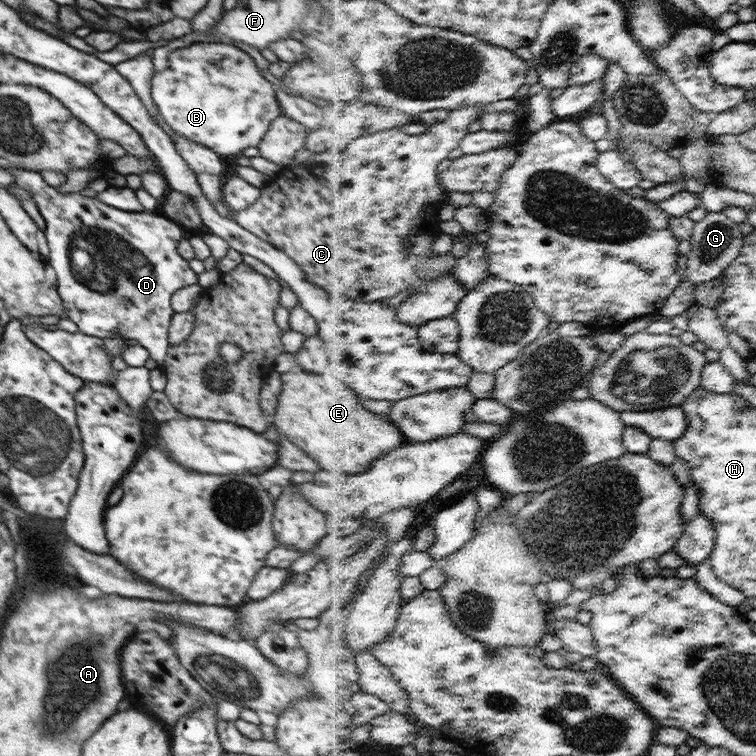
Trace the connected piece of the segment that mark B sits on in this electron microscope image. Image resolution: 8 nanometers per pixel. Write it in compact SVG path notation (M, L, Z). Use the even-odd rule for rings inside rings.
M196 42L170 52L166 62L167 70L154 74L151 80L151 97L155 106L173 132L206 145L216 154L228 156L245 148L257 147L268 132L270 122L282 115L278 101L280 93L275 92L273 84L261 75L254 59L233 44Z

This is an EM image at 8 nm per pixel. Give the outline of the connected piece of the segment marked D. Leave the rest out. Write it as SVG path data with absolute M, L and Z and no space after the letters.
M8 167L7 170L12 174L13 182L27 190L36 201L46 222L44 233L50 249L46 263L56 271L56 289L68 318L77 324L80 333L87 336L138 341L162 369L169 346L169 326L175 313L171 307L172 296L176 290L199 282L188 261L178 254L177 248L184 236L182 226L156 212L126 212L78 192L64 194L48 185L39 172L28 168Z

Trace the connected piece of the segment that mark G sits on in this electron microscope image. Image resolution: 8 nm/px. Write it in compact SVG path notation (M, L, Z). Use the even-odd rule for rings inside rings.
M722 211L709 212L706 218L698 220L694 238L690 242L692 246L688 254L690 264L684 274L684 282L694 282L697 286L723 277L730 265L742 254L742 249L746 244L740 224L728 218Z

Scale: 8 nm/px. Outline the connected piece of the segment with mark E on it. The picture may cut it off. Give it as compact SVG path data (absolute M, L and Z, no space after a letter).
M294 369L281 374L282 390L273 416L274 426L284 432L321 470L360 474L370 471L376 459L405 444L406 436L394 422L370 412L363 398L348 383L328 373Z

